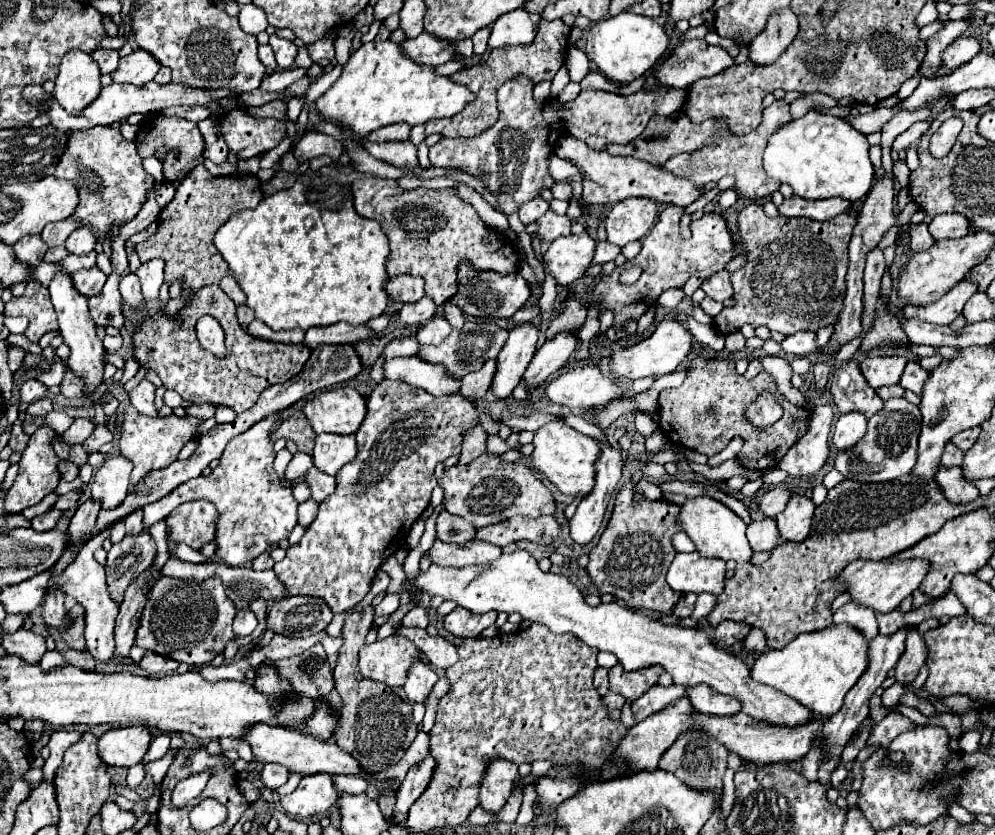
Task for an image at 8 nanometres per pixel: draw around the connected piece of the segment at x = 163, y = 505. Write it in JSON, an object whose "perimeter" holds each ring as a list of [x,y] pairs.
{"perimeter":[[[280,413],[266,415],[226,445],[220,457],[220,465],[208,477],[200,475],[196,479],[190,479],[162,499],[144,506],[144,526],[150,527],[165,519],[182,503],[196,499],[212,501],[220,513],[216,531],[216,557],[232,567],[242,567],[256,559],[260,553],[264,553],[268,545],[276,545],[280,539],[288,539],[296,525],[298,501],[294,499],[292,489],[284,487],[274,471],[276,453],[272,449],[274,441],[270,439],[270,433],[278,421]]]}

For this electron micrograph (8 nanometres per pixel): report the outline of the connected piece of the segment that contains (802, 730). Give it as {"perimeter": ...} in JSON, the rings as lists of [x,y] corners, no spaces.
{"perimeter":[[[694,713],[696,727],[706,729],[714,739],[718,739],[728,751],[740,755],[742,759],[754,761],[756,765],[780,763],[780,761],[796,761],[812,749],[812,745],[822,747],[822,725],[826,717],[814,717],[808,725],[800,725],[796,729],[780,729],[780,725],[768,725],[764,721],[752,721],[746,713],[738,713],[734,717],[710,717]]]}

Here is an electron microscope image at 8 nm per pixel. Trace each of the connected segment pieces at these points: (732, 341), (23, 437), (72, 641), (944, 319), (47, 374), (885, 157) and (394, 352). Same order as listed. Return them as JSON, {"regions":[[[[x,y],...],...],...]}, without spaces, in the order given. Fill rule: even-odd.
{"regions":[[[[740,331],[726,335],[726,349],[728,349],[730,353],[742,351],[742,349],[744,349],[744,343],[746,343],[746,339],[744,339],[744,335],[742,335]]],[[[17,419],[12,427],[11,437],[8,446],[13,450],[13,452],[22,452],[28,443],[29,436],[24,432],[23,421]]],[[[76,605],[70,615],[74,617],[74,625],[66,631],[62,631],[62,637],[64,641],[72,647],[72,649],[78,649],[82,651],[86,647],[86,641],[84,641],[84,607],[82,605]]],[[[962,279],[952,291],[934,301],[928,307],[906,307],[906,317],[916,317],[934,325],[949,326],[964,309],[966,301],[976,293],[976,283]]],[[[62,361],[62,363],[54,363],[54,365],[52,365],[52,369],[44,371],[42,375],[38,375],[38,381],[40,381],[42,385],[46,385],[46,387],[60,385],[62,375],[64,375],[64,371],[66,371],[66,369],[68,369],[68,367],[66,367],[66,361]]],[[[926,105],[926,107],[922,107],[922,109],[916,109],[916,111],[900,111],[900,113],[896,113],[884,127],[882,127],[882,141],[880,141],[880,147],[882,152],[882,167],[886,172],[890,172],[893,170],[893,160],[891,158],[892,151],[892,141],[900,135],[900,133],[904,133],[912,123],[916,123],[916,121],[926,121],[926,119],[930,119],[930,115],[932,115],[932,107],[930,105]]],[[[414,335],[412,337],[396,337],[386,345],[384,359],[410,357],[410,355],[416,355],[416,351],[418,351],[418,341]]]]}

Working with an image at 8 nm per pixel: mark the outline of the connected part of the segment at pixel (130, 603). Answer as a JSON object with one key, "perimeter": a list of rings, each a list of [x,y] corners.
{"perimeter":[[[146,569],[128,589],[124,595],[124,601],[120,605],[120,613],[116,617],[116,627],[114,627],[114,637],[116,637],[116,649],[114,653],[122,659],[128,657],[130,647],[134,645],[136,629],[140,623],[140,615],[146,603],[146,593],[148,587],[144,587],[146,579],[152,575],[152,569]]]}

